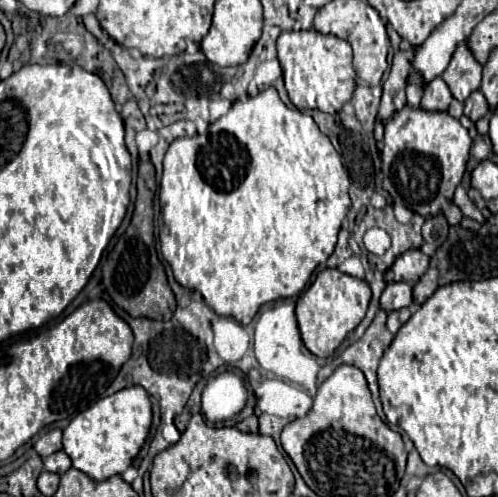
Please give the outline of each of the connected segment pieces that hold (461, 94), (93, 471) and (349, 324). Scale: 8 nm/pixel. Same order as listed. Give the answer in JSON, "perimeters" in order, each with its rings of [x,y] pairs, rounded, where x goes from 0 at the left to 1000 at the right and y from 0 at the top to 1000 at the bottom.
{"perimeters":[[[[936,82],[916,95],[896,143],[888,147],[888,159],[900,167],[908,191],[920,203],[936,203],[940,191],[964,175],[968,131],[956,123]]],[[[269,775],[233,787],[201,807],[193,807],[173,827],[157,831],[141,855],[129,863],[129,907],[145,924],[145,936],[185,960],[189,968],[209,968],[225,956],[249,952],[265,924],[289,895],[305,851],[305,815],[289,779]]],[[[651,541],[635,553],[631,569],[602,594],[594,614],[594,642],[606,686],[635,718],[663,718],[703,666],[731,642],[747,586],[735,565],[687,549],[683,541]]]]}

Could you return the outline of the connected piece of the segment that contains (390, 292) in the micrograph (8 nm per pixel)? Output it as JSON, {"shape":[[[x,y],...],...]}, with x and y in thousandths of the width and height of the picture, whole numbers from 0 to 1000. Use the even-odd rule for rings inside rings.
{"shape":[[[791,565],[779,569],[767,598],[763,598],[763,618],[771,626],[791,626],[791,622],[807,622],[807,618],[823,618],[827,614],[827,573],[811,569],[811,565]]]}

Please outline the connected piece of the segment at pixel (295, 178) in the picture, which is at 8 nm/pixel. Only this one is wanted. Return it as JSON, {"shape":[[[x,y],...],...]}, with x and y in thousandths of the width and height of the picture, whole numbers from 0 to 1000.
{"shape":[[[538,175],[534,183],[518,187],[514,195],[494,195],[490,203],[478,199],[466,207],[462,223],[442,235],[434,247],[418,260],[418,284],[422,292],[402,292],[402,280],[394,276],[361,276],[345,284],[345,292],[333,304],[329,316],[329,352],[321,364],[321,412],[325,451],[319,463],[323,509],[337,533],[345,537],[345,549],[353,565],[373,581],[394,581],[406,590],[410,606],[446,638],[466,638],[486,654],[498,654],[510,634],[518,630],[522,614],[570,598],[598,598],[614,573],[622,569],[631,545],[639,533],[655,529],[655,521],[667,513],[675,497],[675,477],[683,465],[683,453],[703,421],[703,396],[699,396],[699,344],[687,330],[687,316],[667,296],[663,280],[639,260],[631,239],[612,223],[582,219],[566,207],[558,195],[558,183],[550,175]]]}

